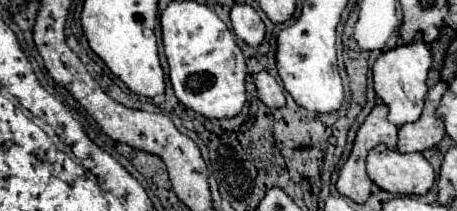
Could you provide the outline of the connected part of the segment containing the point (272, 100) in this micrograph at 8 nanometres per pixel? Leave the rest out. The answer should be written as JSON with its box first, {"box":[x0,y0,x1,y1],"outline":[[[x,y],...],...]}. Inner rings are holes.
{"box":[254,70,286,108],"outline":[[[266,70],[264,72],[258,72],[258,76],[254,78],[254,84],[256,84],[256,90],[258,90],[258,98],[268,106],[268,108],[280,108],[286,104],[286,98],[284,98],[284,90],[282,86],[276,82],[274,76],[270,76]]]}

